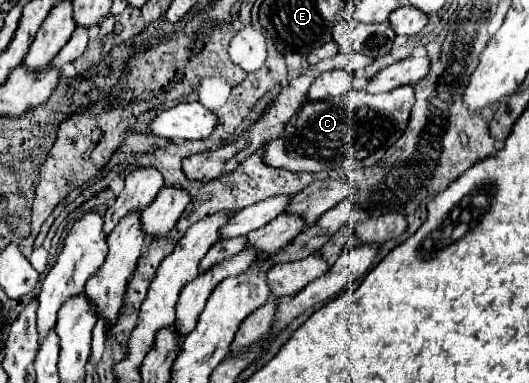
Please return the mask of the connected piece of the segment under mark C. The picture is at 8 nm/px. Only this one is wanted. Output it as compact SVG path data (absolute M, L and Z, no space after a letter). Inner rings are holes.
M403 85L387 93L369 95L363 91L351 89L347 95L339 95L325 101L307 101L301 105L301 109L289 119L283 133L265 143L261 147L263 151L263 163L275 169L287 169L287 171L331 171L331 169L363 169L375 165L385 151L403 135L405 123L409 121L409 111L413 107L413 87Z

